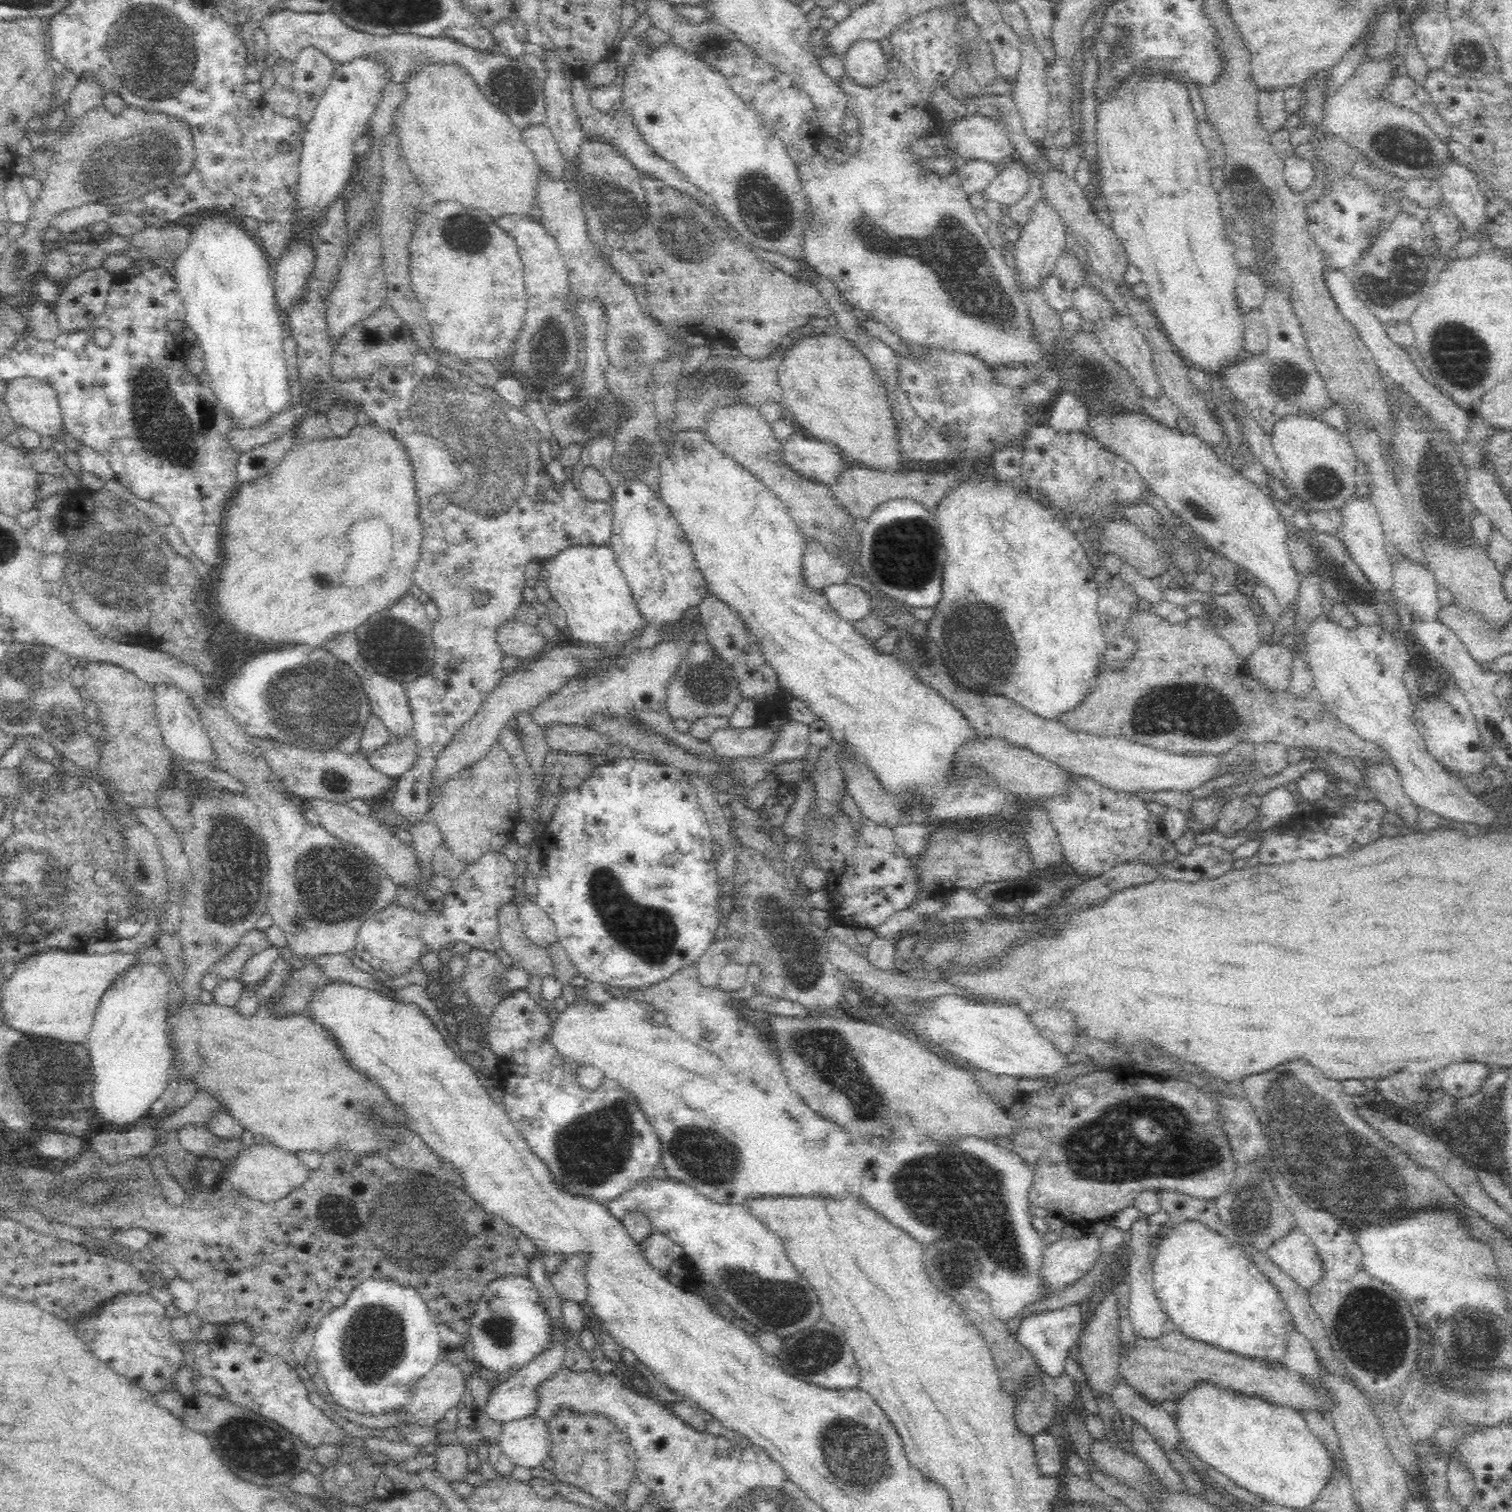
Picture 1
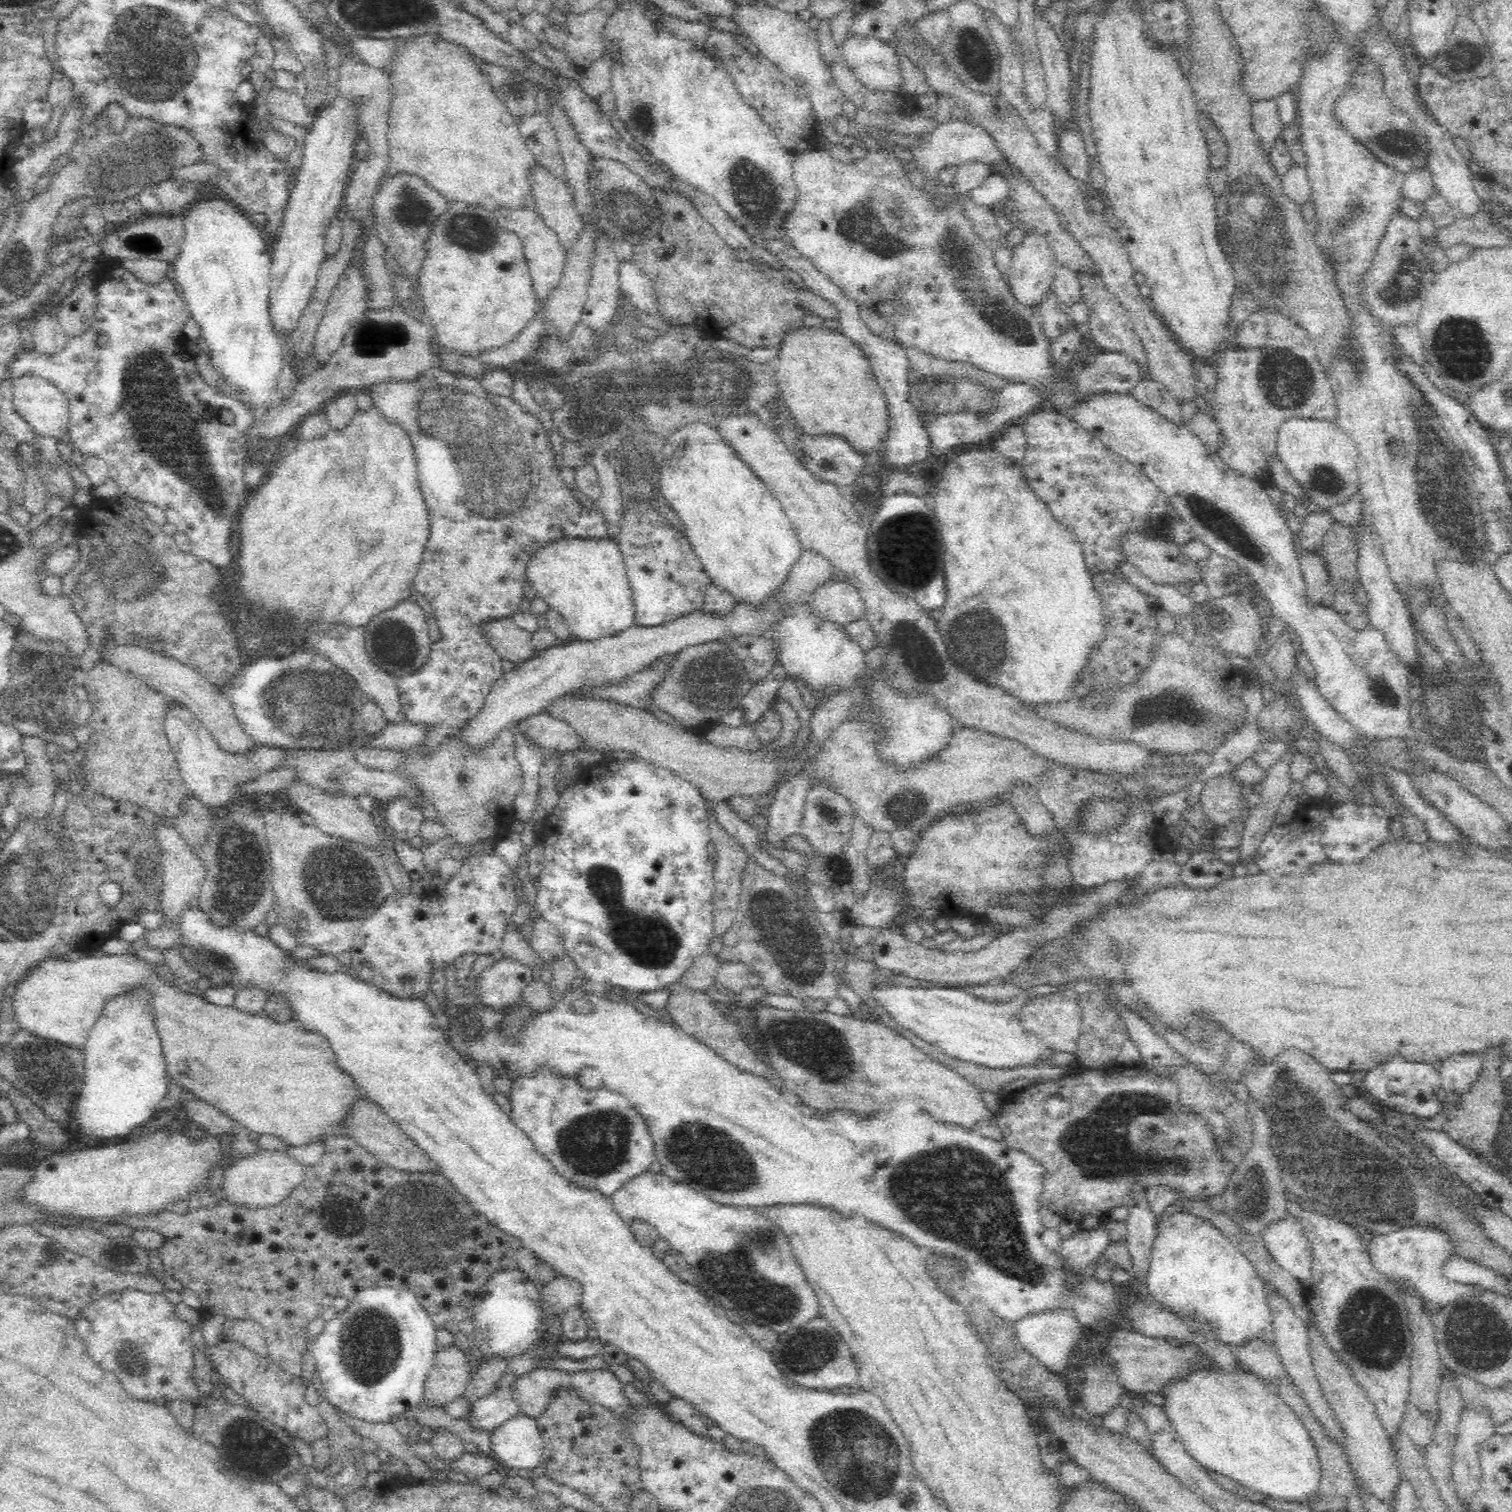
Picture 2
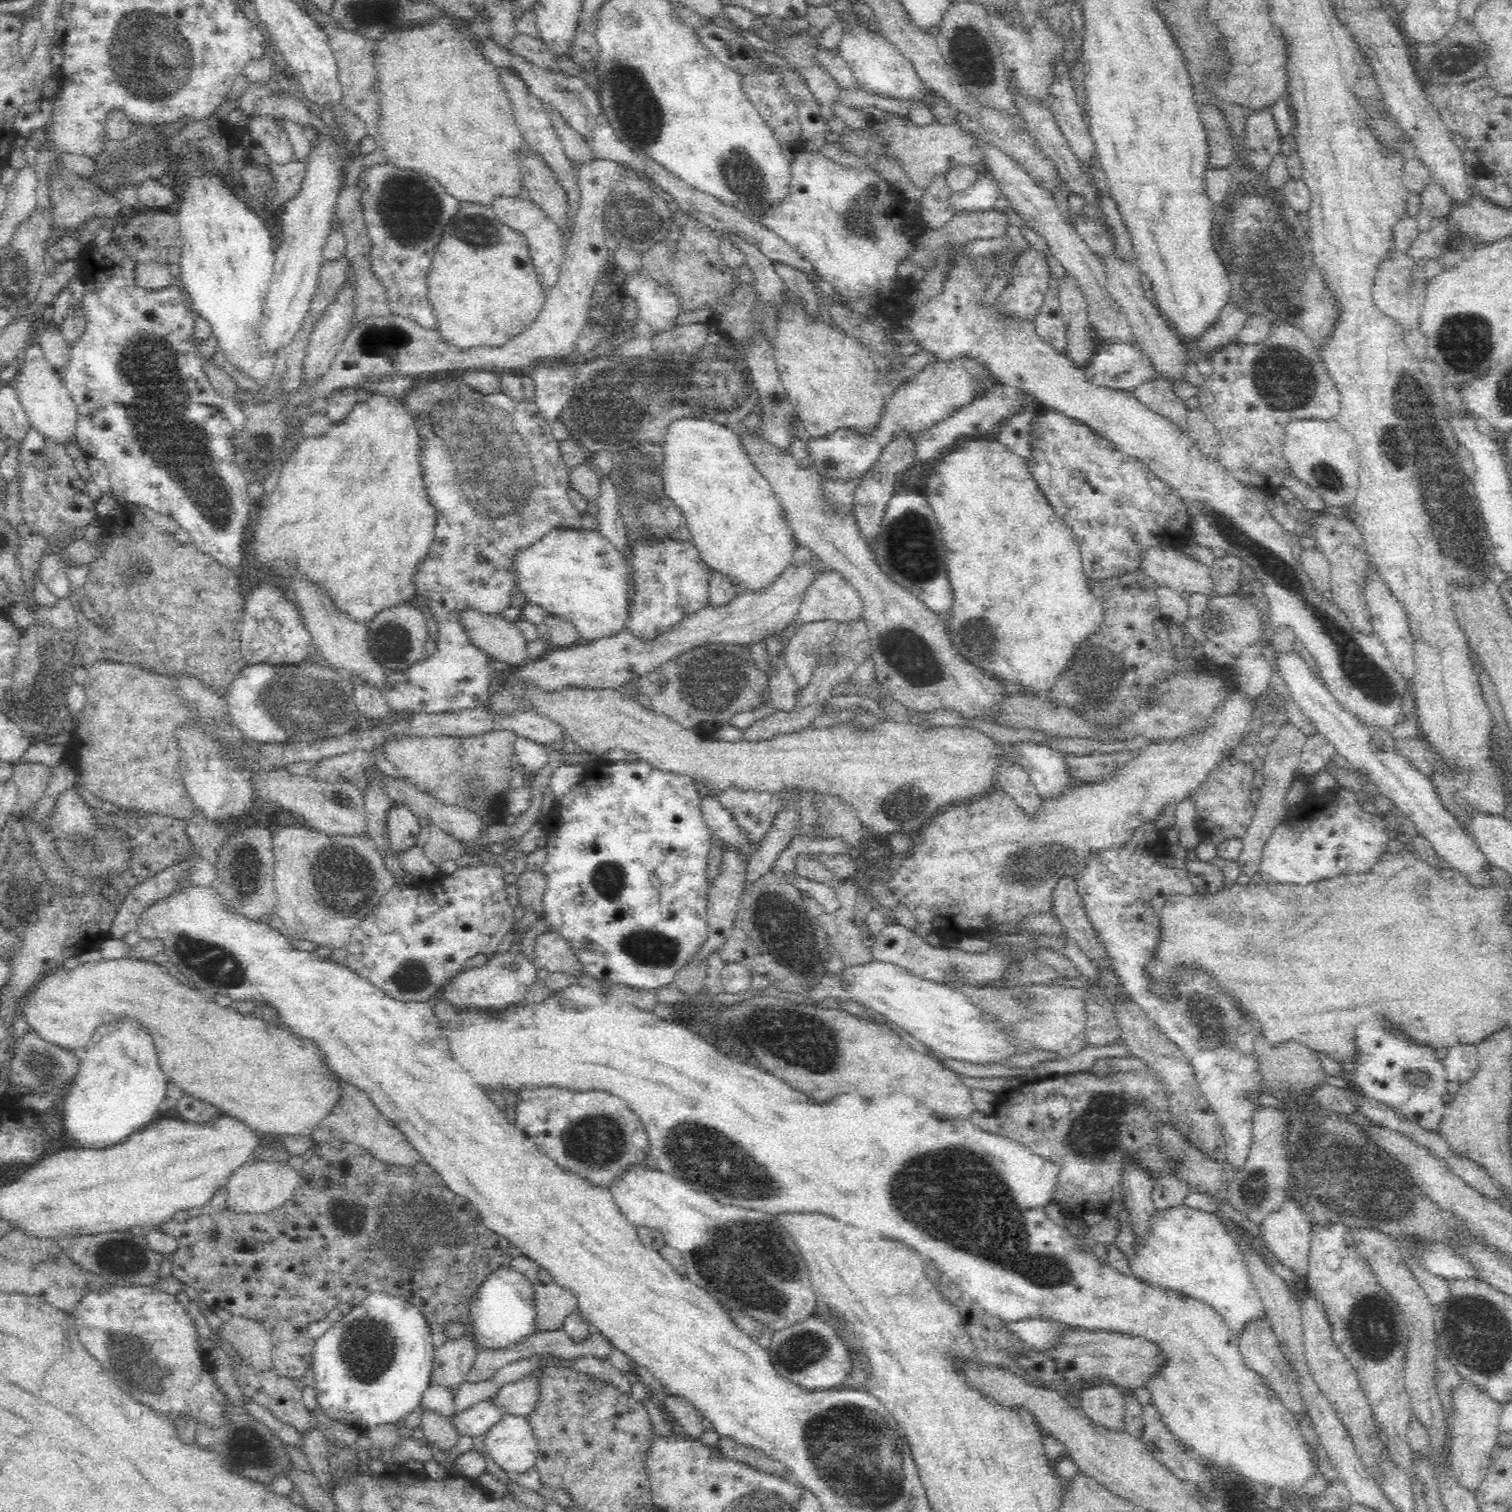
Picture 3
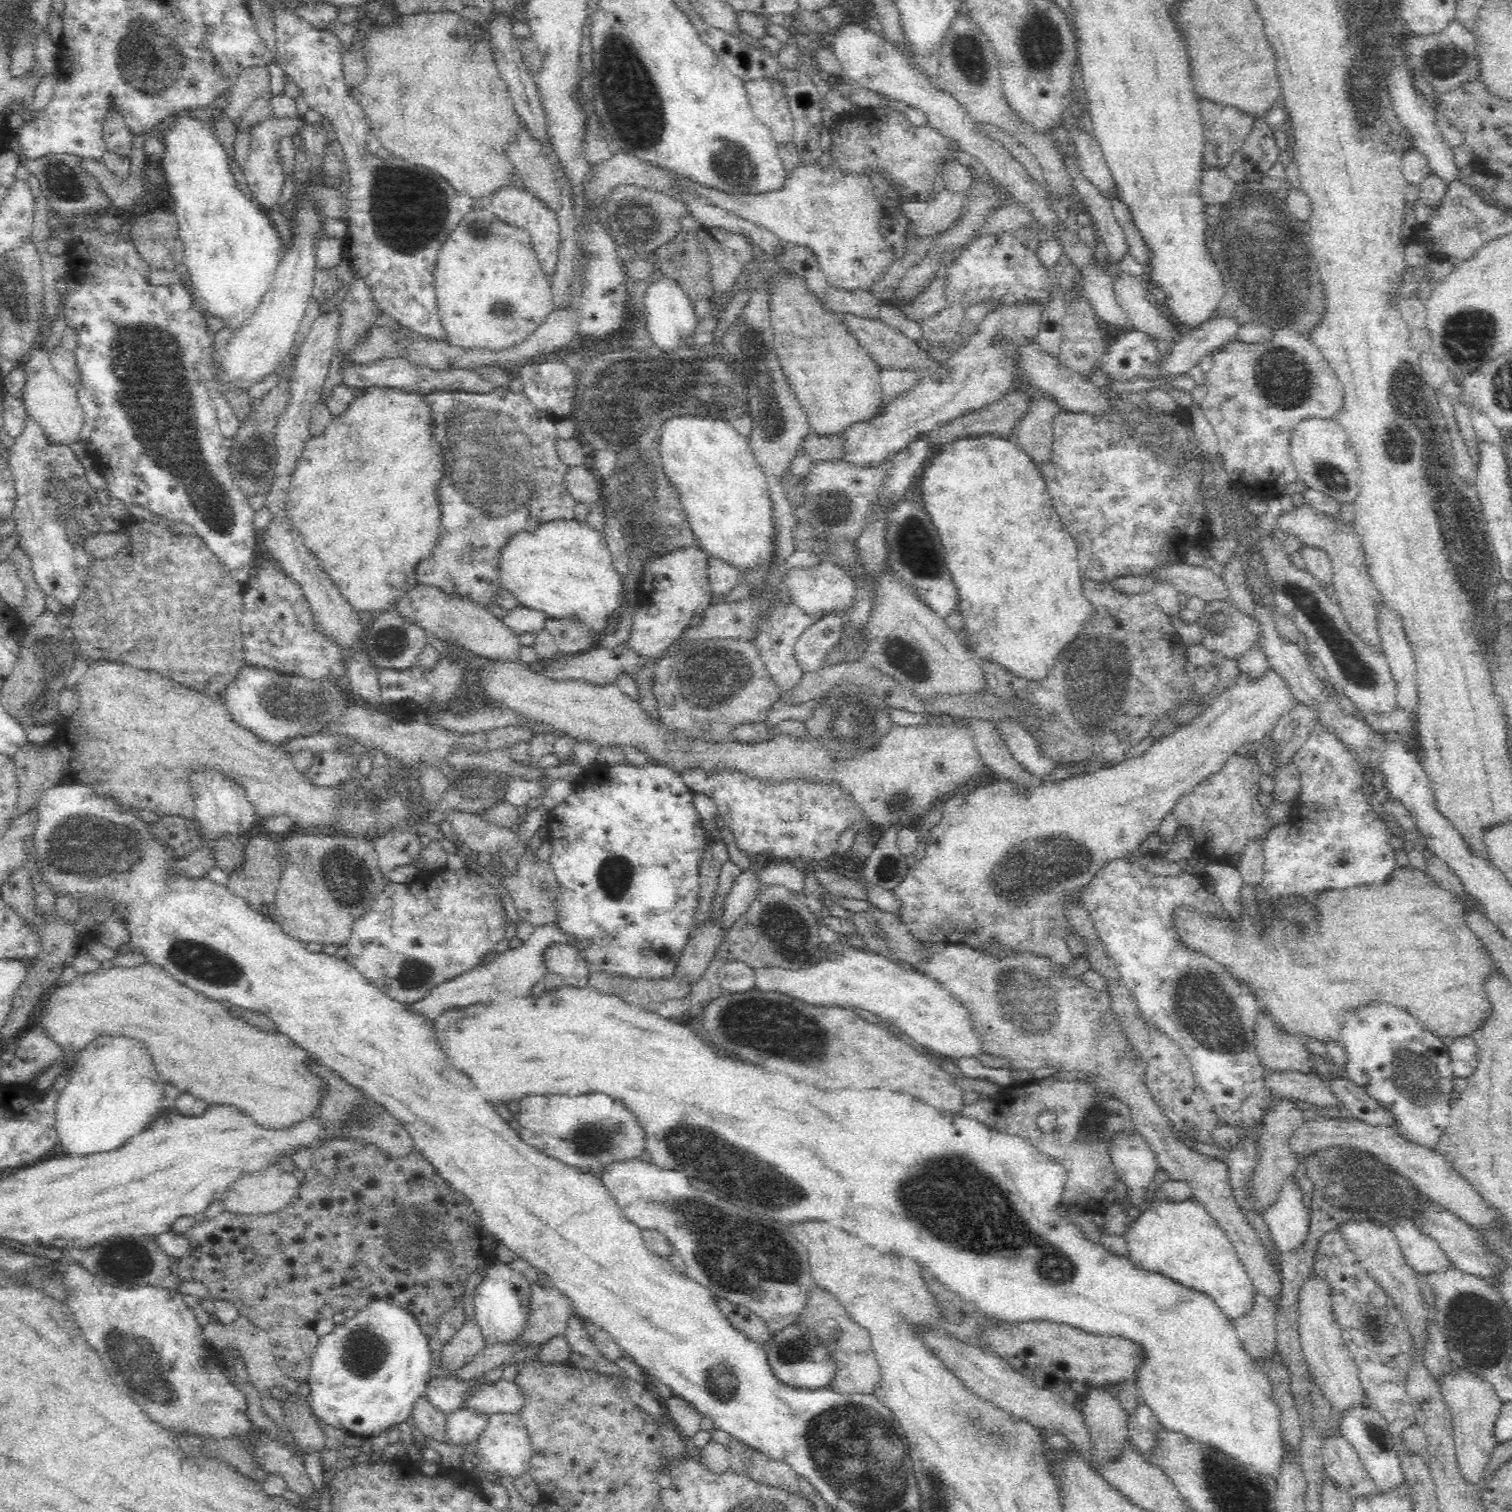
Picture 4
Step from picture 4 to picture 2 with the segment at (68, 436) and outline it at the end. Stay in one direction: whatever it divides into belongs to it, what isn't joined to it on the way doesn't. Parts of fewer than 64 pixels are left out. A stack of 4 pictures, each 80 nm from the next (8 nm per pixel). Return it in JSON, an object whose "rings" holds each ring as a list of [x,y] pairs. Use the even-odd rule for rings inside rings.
{"rings":[[[20,376],[11,379],[11,407],[32,430],[41,436],[62,436],[68,428],[67,400],[56,387],[39,376]]]}

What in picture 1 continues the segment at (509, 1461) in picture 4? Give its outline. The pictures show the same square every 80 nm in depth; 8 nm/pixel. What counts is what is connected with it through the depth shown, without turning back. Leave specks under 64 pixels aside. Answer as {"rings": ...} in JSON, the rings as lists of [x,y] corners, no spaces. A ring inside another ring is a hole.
{"rings":[[[538,1416],[504,1422],[502,1436],[500,1436],[502,1452],[516,1466],[523,1466],[529,1469],[542,1466],[542,1462],[550,1458],[550,1448],[552,1448],[552,1437],[550,1437],[548,1425],[546,1420]]]}

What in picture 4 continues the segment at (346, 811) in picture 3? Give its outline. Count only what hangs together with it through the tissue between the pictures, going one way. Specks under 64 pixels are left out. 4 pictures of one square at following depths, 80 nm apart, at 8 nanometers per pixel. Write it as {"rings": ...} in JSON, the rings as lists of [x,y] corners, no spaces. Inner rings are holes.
{"rings":[[[99,660],[88,665],[81,682],[74,686],[79,694],[80,707],[68,720],[68,734],[64,736],[61,730],[58,740],[45,743],[28,742],[13,758],[16,783],[19,796],[12,814],[7,818],[9,825],[20,814],[26,812],[43,798],[52,788],[58,776],[65,775],[70,767],[75,767],[76,779],[94,795],[100,798],[116,800],[122,806],[136,806],[136,810],[150,810],[152,814],[176,815],[182,817],[193,811],[193,798],[188,787],[186,766],[194,756],[206,764],[218,764],[218,768],[230,773],[237,782],[246,786],[250,801],[254,803],[255,812],[259,818],[278,814],[287,815],[294,828],[311,829],[320,833],[324,830],[344,830],[342,827],[341,806],[351,804],[358,806],[358,782],[343,782],[339,785],[321,786],[308,781],[306,774],[298,772],[291,764],[291,759],[279,752],[280,744],[260,742],[249,730],[234,723],[229,716],[224,701],[205,696],[159,673],[144,671],[126,664],[114,661]]]}

